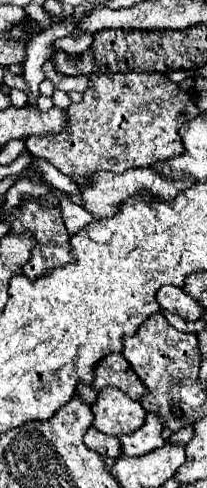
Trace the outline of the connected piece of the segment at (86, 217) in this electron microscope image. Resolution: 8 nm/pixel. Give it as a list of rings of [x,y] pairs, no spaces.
[[[61,199],[59,207],[61,207],[61,211],[63,211],[63,221],[65,221],[65,227],[67,227],[69,235],[77,233],[79,229],[83,229],[83,227],[89,225],[91,221],[95,221],[95,215],[91,215],[89,211],[83,211],[83,207],[75,205],[75,203],[69,201],[69,199]]]

